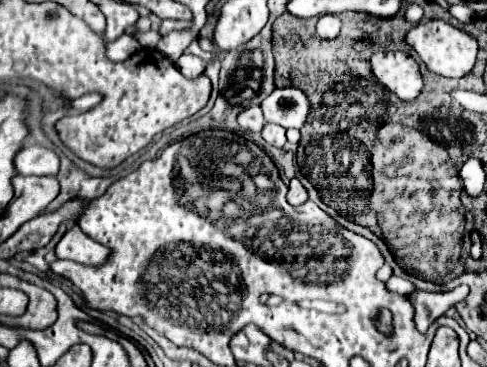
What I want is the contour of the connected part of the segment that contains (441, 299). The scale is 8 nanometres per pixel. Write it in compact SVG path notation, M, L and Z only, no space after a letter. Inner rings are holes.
M460 285L451 291L444 293L430 293L430 291L414 291L410 293L410 301L414 303L416 309L416 329L418 331L426 331L430 327L430 323L444 315L449 307L466 297L466 291L469 291L466 285Z

